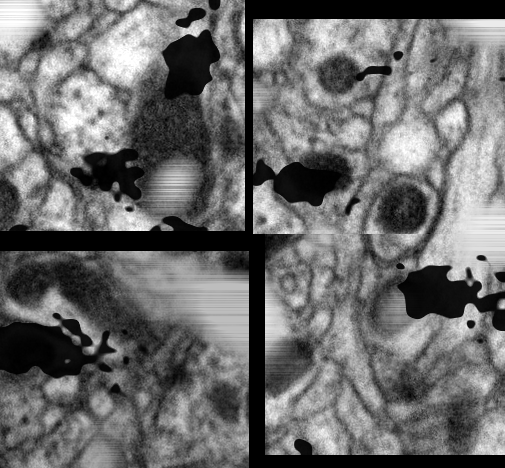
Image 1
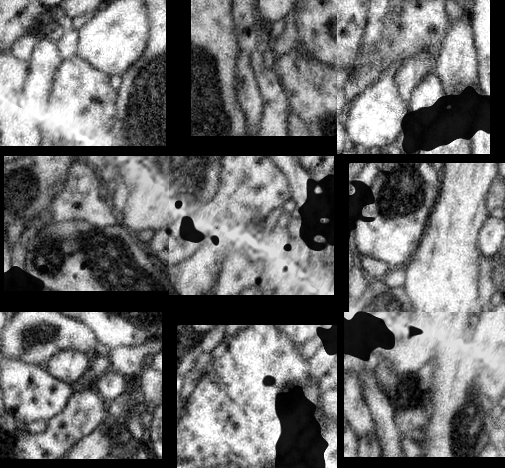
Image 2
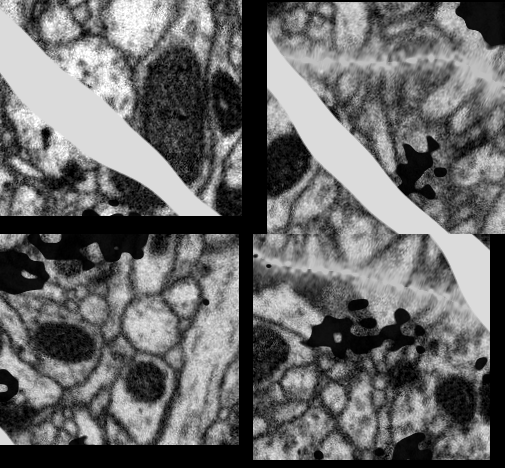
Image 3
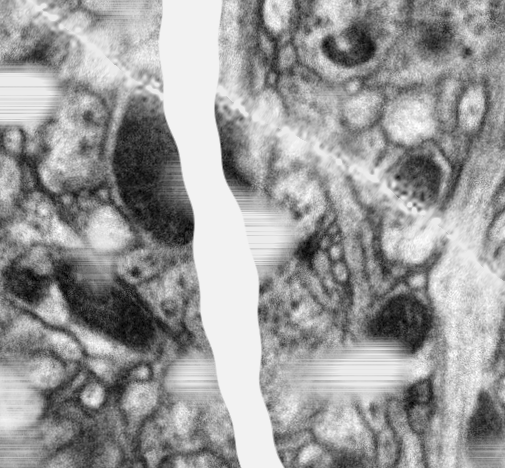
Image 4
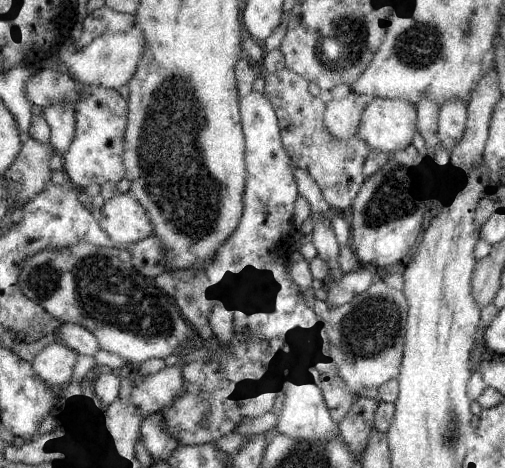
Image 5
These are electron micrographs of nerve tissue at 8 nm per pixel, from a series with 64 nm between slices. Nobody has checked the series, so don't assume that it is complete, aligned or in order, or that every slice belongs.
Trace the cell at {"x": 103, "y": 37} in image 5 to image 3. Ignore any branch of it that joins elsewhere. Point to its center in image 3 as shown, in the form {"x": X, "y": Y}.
{"x": 135, "y": 19}

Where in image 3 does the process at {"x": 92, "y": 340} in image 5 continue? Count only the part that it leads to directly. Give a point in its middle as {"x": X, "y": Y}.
{"x": 258, "y": 351}

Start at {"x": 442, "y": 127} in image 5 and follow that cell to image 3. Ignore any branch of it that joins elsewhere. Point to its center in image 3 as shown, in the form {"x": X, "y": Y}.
{"x": 183, "y": 297}

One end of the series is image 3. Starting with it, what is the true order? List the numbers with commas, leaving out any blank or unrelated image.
3, 1, 2, 4, 5

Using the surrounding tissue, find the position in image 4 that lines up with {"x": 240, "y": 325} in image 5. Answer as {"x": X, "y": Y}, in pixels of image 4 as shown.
{"x": 270, "y": 327}

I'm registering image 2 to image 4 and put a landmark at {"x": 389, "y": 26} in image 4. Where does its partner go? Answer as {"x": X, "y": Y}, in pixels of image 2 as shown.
{"x": 349, "y": 24}

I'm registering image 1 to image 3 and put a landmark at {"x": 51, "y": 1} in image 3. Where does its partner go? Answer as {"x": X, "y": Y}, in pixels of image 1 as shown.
{"x": 50, "y": 35}

